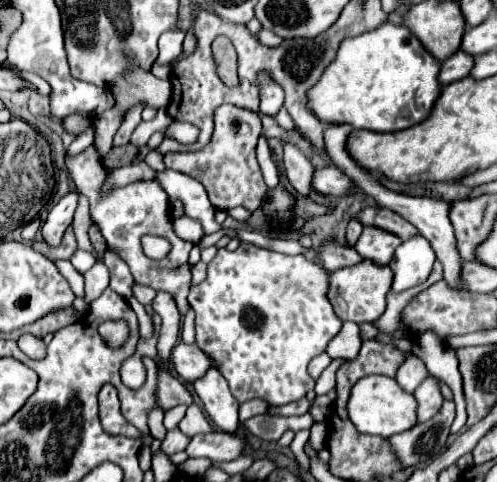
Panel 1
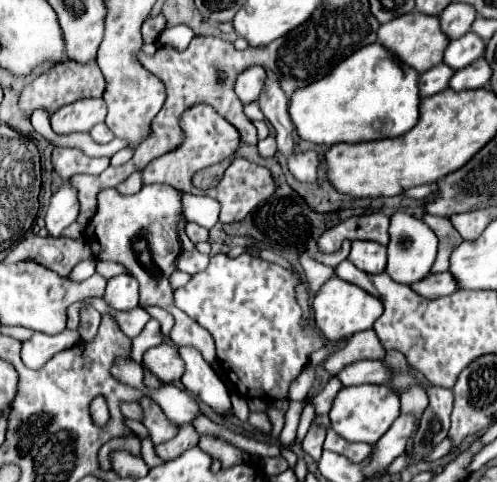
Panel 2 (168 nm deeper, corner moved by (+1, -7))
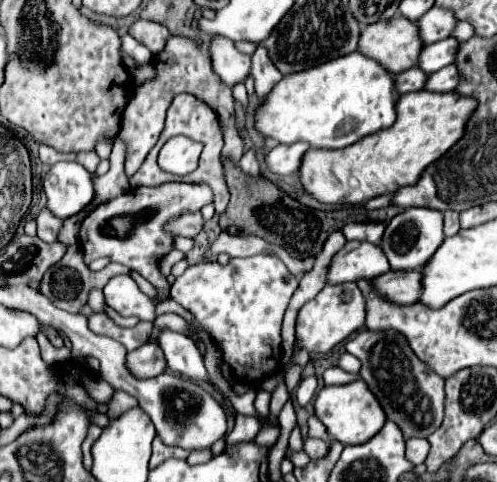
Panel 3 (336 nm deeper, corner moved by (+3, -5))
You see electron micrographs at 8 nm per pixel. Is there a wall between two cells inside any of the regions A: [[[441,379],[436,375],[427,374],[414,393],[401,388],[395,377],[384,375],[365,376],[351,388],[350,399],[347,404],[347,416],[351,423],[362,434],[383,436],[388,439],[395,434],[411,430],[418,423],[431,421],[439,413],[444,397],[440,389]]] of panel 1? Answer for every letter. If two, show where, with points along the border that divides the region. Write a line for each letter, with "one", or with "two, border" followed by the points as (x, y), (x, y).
A: two, border (414, 393), (413, 396), (417, 402), (416, 415), (419, 422)

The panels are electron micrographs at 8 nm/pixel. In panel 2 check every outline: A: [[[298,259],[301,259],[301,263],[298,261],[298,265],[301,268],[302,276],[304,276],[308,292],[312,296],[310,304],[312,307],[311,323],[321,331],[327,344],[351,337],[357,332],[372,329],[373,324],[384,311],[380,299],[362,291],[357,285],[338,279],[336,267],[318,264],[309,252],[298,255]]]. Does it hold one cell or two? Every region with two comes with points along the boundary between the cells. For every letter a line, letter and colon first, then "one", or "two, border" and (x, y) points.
A: two, border (335, 276), (332, 276), (312, 296)

